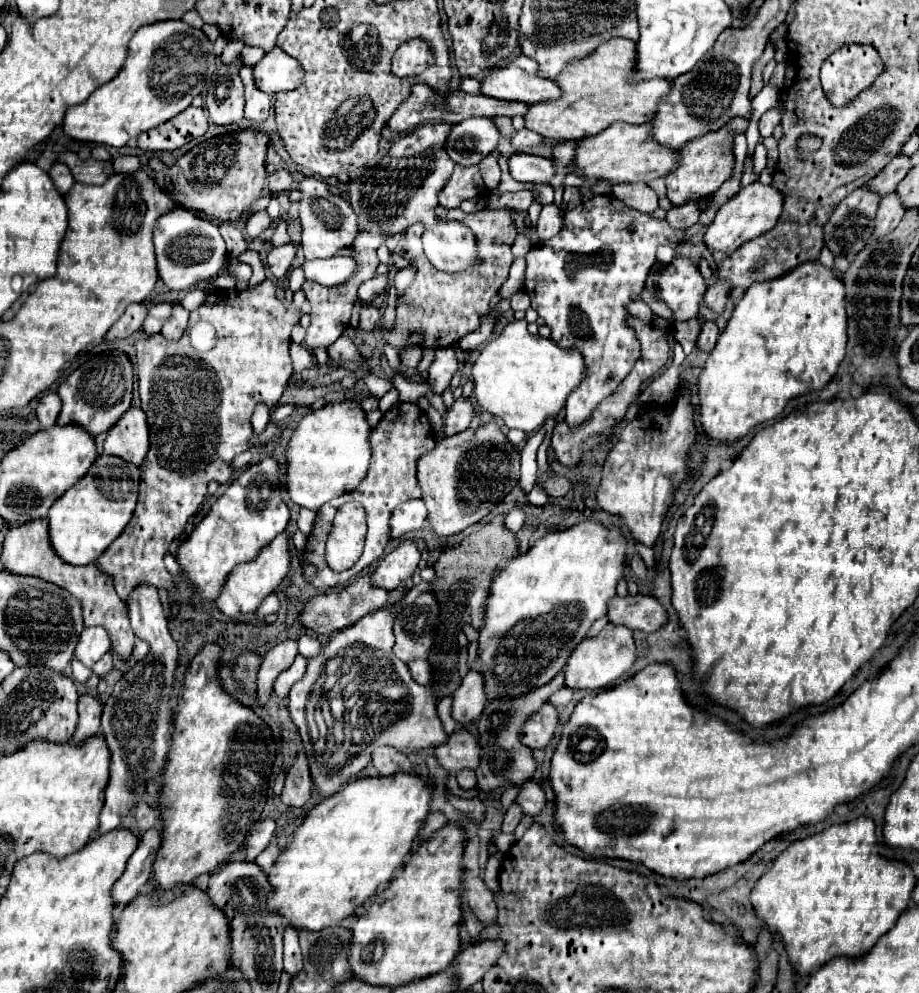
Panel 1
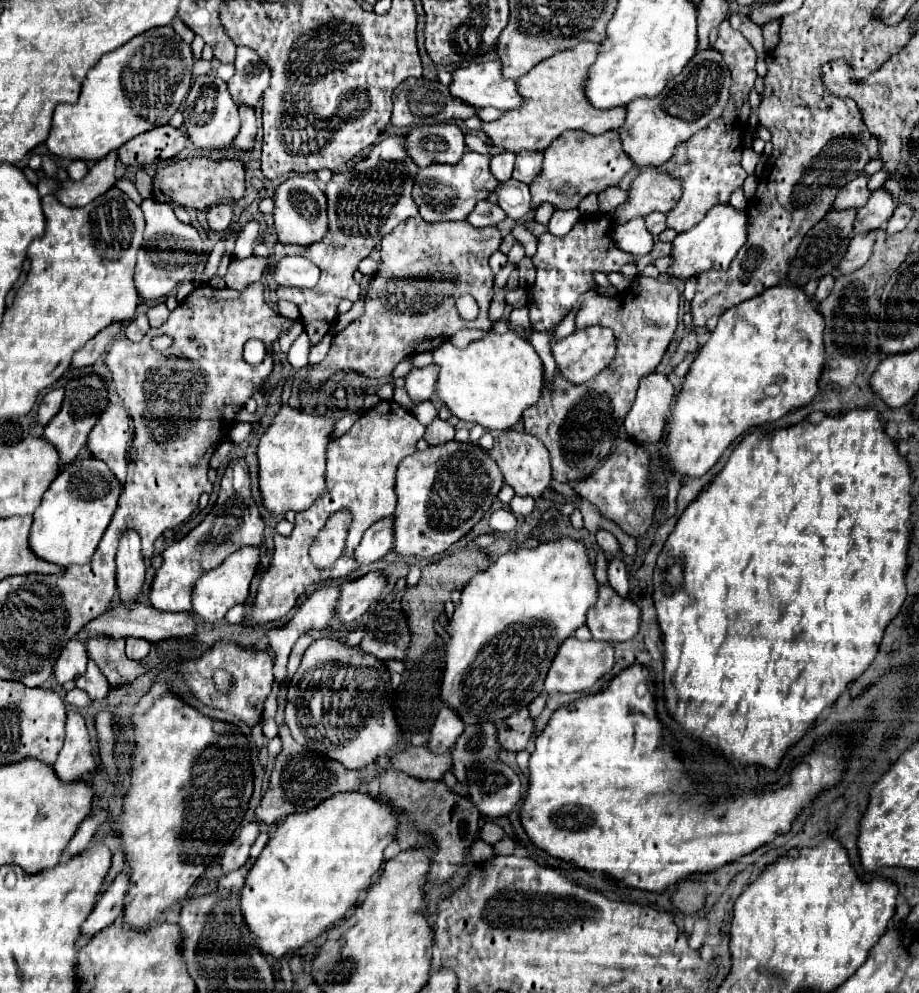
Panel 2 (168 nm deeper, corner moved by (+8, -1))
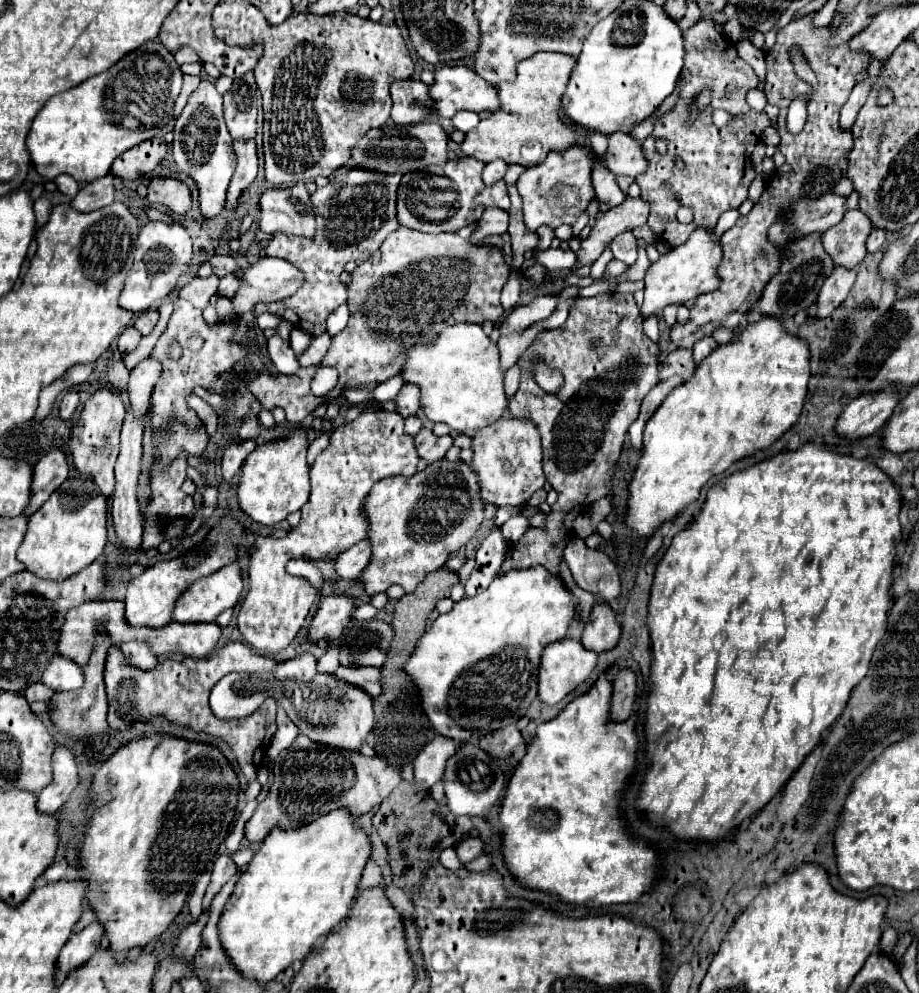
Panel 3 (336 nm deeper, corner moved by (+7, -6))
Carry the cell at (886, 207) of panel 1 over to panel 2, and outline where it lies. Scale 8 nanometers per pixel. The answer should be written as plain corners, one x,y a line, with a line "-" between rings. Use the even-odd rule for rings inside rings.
870,231
870,233
864,233
864,235
856,235
848,247
848,253
846,257
840,261
838,269
840,273
852,273
856,271
858,267
862,267
870,253
872,253
872,247
874,247
874,239
876,239
876,231

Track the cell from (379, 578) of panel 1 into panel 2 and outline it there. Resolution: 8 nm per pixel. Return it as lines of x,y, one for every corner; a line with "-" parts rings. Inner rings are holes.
380,571
366,573
354,581
342,583
342,593
338,601
338,619
352,623
362,617
388,589
388,577

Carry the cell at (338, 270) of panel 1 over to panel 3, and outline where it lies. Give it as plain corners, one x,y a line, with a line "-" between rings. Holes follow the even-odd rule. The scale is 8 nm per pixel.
261,256
255,264
237,274
241,284
233,296
237,316
243,316
259,302
273,302
287,298
303,284
303,274
281,258

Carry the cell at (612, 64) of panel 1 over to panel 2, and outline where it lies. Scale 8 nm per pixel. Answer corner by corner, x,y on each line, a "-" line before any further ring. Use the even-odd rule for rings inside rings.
594,41
580,43
574,49
566,49
562,53
556,53
554,57
538,63
530,73
526,73
526,77
518,79
518,91
522,91
522,95
526,97
526,103
522,107
518,107
518,109
506,111
498,121
492,121
492,123
484,125
484,131
490,137
492,145
504,147
506,151
512,151
512,153
520,153
524,149
528,149
528,151
544,151
554,139
558,139
562,133
572,131
572,129
582,129
582,131
586,131
590,135
600,135
600,133
610,131
610,129
620,129
622,123
626,121
626,107
620,105
620,107
612,107
612,109
596,109
588,101
586,91
584,91
586,83
588,83
590,67
594,65
594,61
598,57
598,49
600,49
600,43
594,43

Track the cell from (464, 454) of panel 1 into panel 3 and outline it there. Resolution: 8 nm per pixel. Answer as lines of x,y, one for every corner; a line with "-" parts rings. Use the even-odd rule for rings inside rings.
443,458
411,478
393,476
379,480
365,496
363,512
369,522
367,542
371,544
371,560
357,580
363,584
365,594
373,596
385,592
391,584
399,584
405,592
413,592
429,572
443,568
447,558
463,548
479,530
483,522
483,500
479,498
479,486
469,464
461,460
449,462

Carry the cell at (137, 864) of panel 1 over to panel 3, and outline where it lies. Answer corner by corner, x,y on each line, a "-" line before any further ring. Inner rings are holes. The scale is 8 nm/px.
93,922
83,932
73,934
69,942
63,946
61,954
57,956
57,970
69,974
79,966
87,964
89,958
97,952
101,938
103,938
103,926
99,926
99,922

